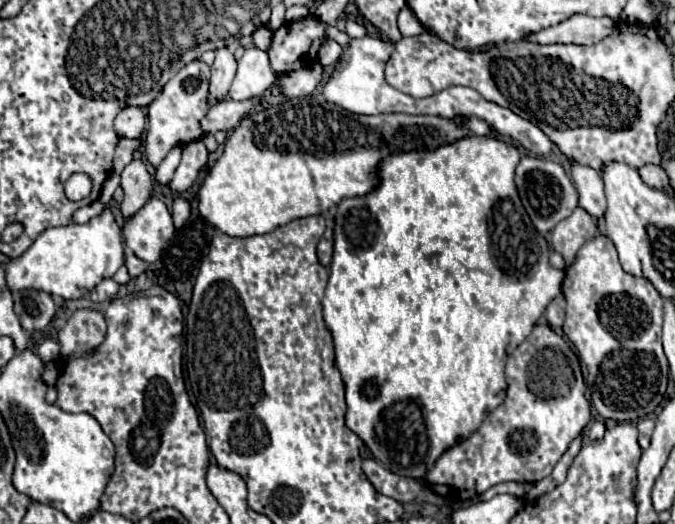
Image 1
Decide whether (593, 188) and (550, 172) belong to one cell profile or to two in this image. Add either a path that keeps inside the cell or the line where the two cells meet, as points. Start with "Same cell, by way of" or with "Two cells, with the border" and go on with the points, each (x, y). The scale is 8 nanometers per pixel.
Two cells, with the border (567, 168), (569, 171), (569, 177), (572, 179), (573, 185), (576, 185), (576, 190), (579, 194), (579, 205)

